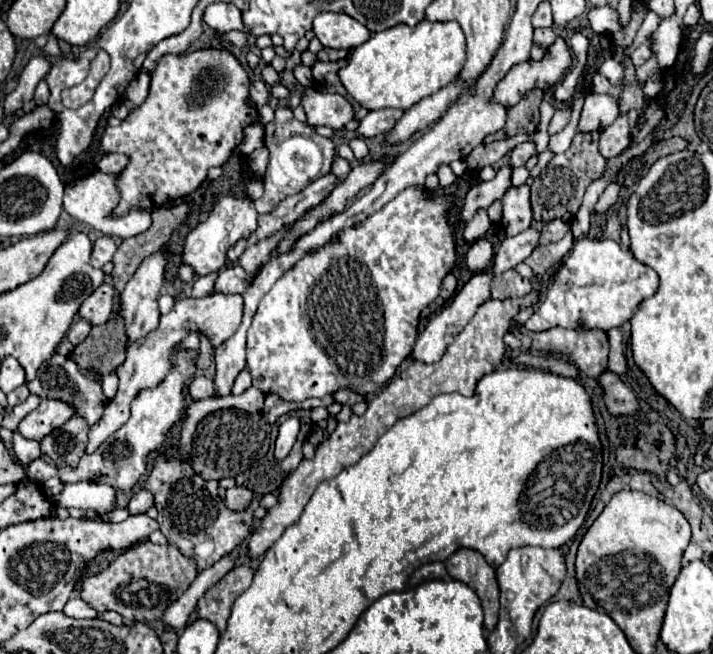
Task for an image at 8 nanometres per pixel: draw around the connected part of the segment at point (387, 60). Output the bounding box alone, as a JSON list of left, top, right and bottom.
[340,20,466,110]

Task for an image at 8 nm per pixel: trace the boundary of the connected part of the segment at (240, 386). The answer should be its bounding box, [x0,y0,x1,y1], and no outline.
[232,370,252,394]

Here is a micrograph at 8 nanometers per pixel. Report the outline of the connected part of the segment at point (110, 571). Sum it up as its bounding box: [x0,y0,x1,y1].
[80,540,198,624]

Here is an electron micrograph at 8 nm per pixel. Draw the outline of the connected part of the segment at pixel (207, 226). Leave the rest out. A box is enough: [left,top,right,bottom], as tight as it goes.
[182,196,256,276]

